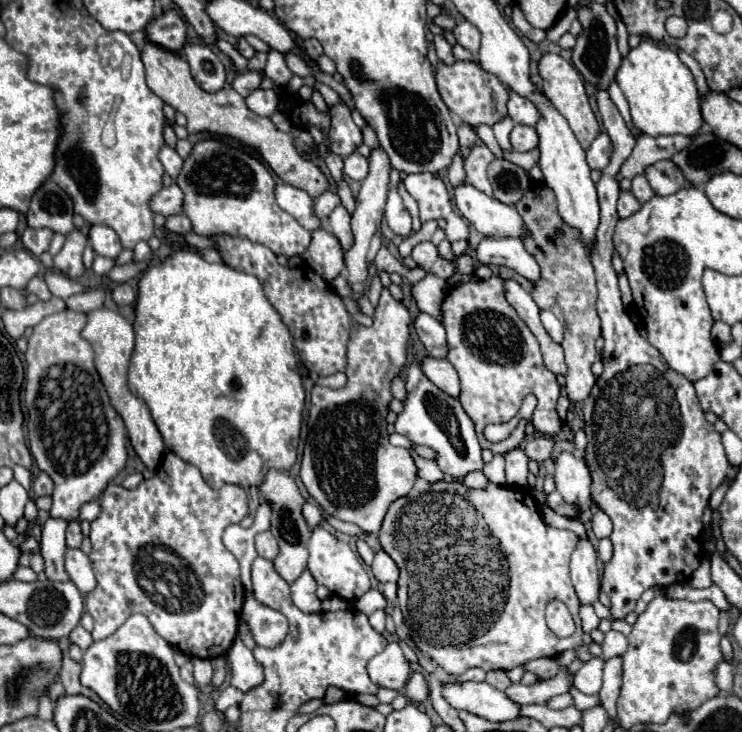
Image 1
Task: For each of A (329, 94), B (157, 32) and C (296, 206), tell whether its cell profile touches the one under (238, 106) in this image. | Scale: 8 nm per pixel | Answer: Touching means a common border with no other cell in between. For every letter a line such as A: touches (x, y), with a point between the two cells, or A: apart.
A: apart
B: touches (161, 45)
C: touches (297, 188)

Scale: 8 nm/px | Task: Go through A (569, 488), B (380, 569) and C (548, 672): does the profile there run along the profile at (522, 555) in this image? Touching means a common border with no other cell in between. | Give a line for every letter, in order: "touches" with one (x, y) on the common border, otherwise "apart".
A: apart
B: touches (393, 560)
C: touches (538, 658)

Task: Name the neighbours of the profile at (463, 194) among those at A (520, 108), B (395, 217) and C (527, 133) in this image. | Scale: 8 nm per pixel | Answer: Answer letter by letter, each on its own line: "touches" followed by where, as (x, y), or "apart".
A: apart
B: apart
C: apart

